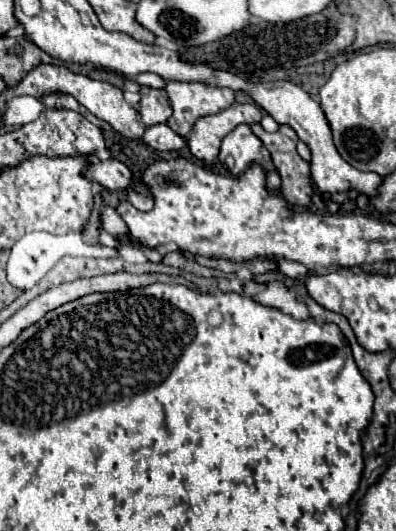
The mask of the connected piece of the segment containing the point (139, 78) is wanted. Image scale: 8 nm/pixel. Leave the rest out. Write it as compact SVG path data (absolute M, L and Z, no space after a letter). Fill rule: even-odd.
M137 74L137 76L127 78L127 80L133 80L141 86L149 86L149 88L163 88L165 86L165 80L161 76L155 76L155 74Z

